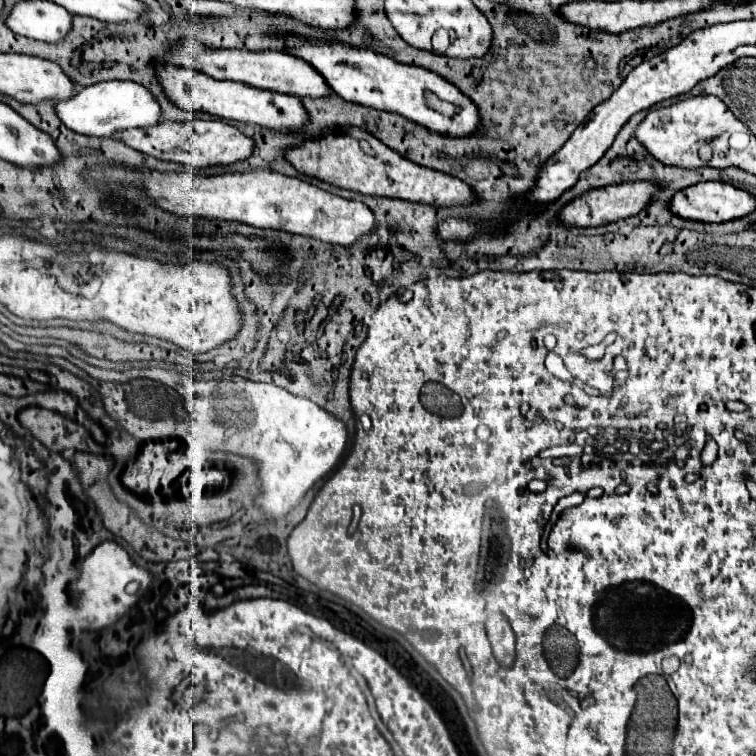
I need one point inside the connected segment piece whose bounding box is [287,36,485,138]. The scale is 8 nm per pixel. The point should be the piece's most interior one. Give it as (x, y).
(360, 76)

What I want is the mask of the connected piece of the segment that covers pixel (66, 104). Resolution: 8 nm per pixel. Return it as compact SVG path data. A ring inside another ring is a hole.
M119 80L85 86L73 98L57 102L55 110L67 128L97 138L115 138L117 132L129 128L145 128L163 122L161 106L147 88L141 88L141 84L119 82Z

